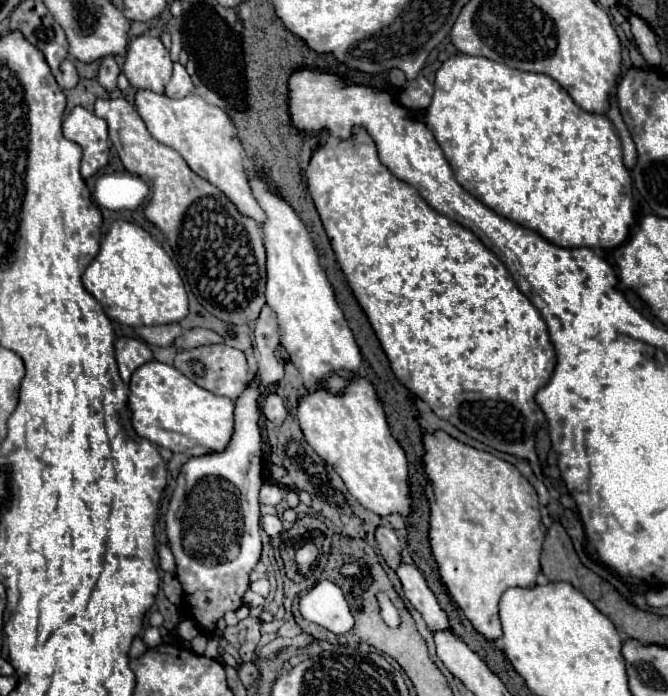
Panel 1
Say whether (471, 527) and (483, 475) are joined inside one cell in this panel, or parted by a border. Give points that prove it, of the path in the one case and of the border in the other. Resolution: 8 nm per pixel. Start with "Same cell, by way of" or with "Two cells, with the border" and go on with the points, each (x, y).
Same cell, by way of (458, 525), (456, 502)

